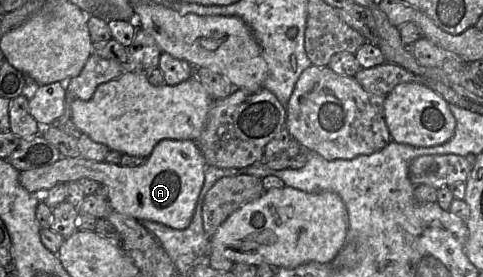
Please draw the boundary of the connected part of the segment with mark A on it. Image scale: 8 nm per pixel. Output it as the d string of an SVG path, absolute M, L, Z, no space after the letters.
M163 139L156 144L145 163L140 166L127 167L81 157L61 156L53 164L20 171L19 182L28 192L46 196L48 190L58 183L89 178L107 186L107 201L113 211L137 220L150 220L182 230L192 221L204 184L206 165L196 141Z

